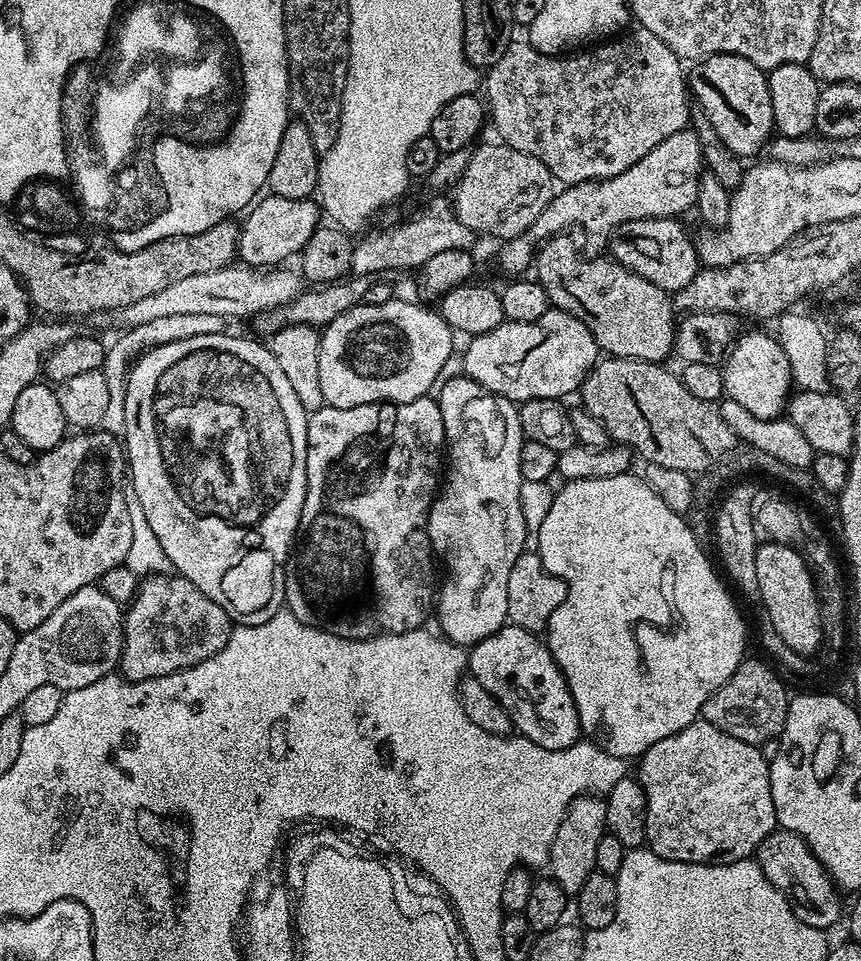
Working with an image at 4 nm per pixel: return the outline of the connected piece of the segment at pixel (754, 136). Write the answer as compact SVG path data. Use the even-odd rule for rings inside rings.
M714 54L704 60L695 61L686 76L686 83L694 100L705 108L711 125L717 130L722 142L741 158L748 158L763 149L774 136L774 106L770 102L770 86L765 69L754 66L738 54Z

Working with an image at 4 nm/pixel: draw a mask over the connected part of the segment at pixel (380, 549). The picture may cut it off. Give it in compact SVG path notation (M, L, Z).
M431 395L411 400L408 404L381 402L353 408L325 406L309 415L306 498L302 502L300 530L288 558L288 567L284 569L284 602L287 611L292 612L294 618L347 640L369 640L372 636L381 634L402 634L425 623L424 615L433 611L434 597L438 591L438 576L432 573L433 550L428 537L428 511L438 495L438 481L442 476L442 457L445 452L442 410Z

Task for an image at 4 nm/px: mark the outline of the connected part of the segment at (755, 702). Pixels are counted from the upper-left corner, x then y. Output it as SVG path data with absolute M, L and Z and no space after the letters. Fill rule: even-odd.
M746 658L727 682L706 698L702 719L742 742L759 746L779 737L788 717L789 699L783 682L762 661Z

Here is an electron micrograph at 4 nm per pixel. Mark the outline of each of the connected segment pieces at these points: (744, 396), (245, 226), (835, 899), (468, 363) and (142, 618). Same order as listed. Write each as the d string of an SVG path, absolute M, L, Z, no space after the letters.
M748 332L737 335L722 364L724 388L727 399L738 402L745 410L750 410L754 418L775 420L785 411L793 391L790 362L775 335L764 332Z
M268 194L263 198L257 199L247 209L244 218L245 220L242 220L240 224L239 259L245 265L264 270L269 266L283 265L285 262L288 262L291 256L293 259L293 257L304 249L306 242L310 242L310 234L314 234L314 230L321 227L322 209L319 203L312 198L299 200L298 198L282 198L281 196Z
M777 828L771 832L766 838L762 840L756 848L754 858L767 878L775 889L777 889L784 896L787 896L789 903L796 909L796 916L798 919L808 926L814 926L820 931L828 930L828 927L834 925L840 918L842 918L842 908L840 912L840 895L839 889L829 878L828 872L822 868L817 860L817 856L810 850L809 846L802 839L801 836L788 832L784 829Z
M552 308L534 322L505 322L467 341L463 375L486 390L513 402L534 398L560 400L577 391L598 363L598 349L590 330L578 318Z
M145 576L139 581L135 596L124 613L124 645L120 651L119 671L125 680L149 680L198 666L198 662L214 658L214 654L226 646L233 627L234 622L226 610L222 610L218 602L210 602L210 598L184 576Z

